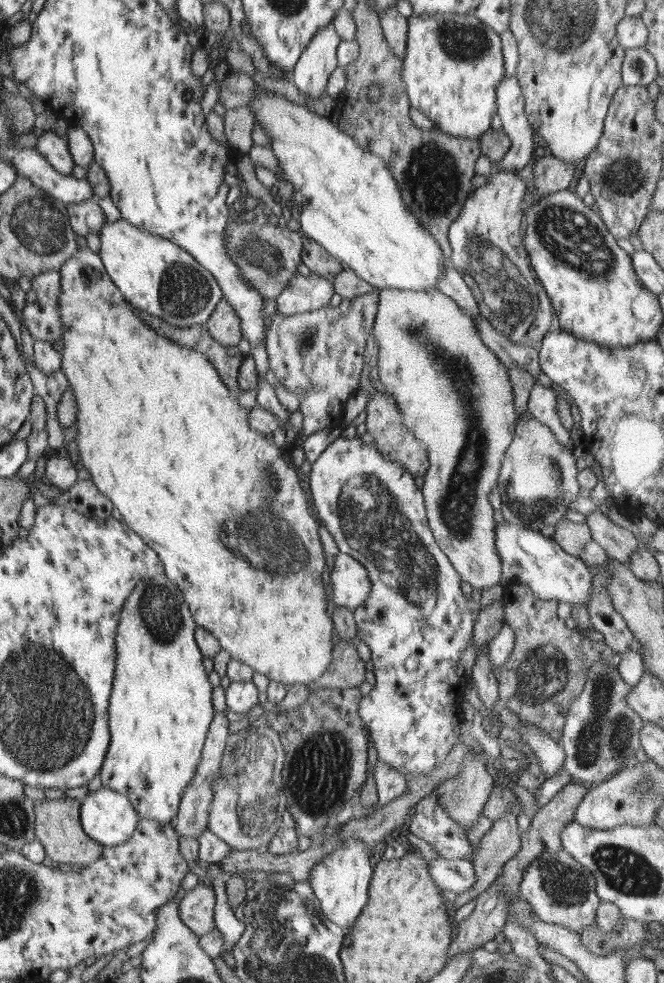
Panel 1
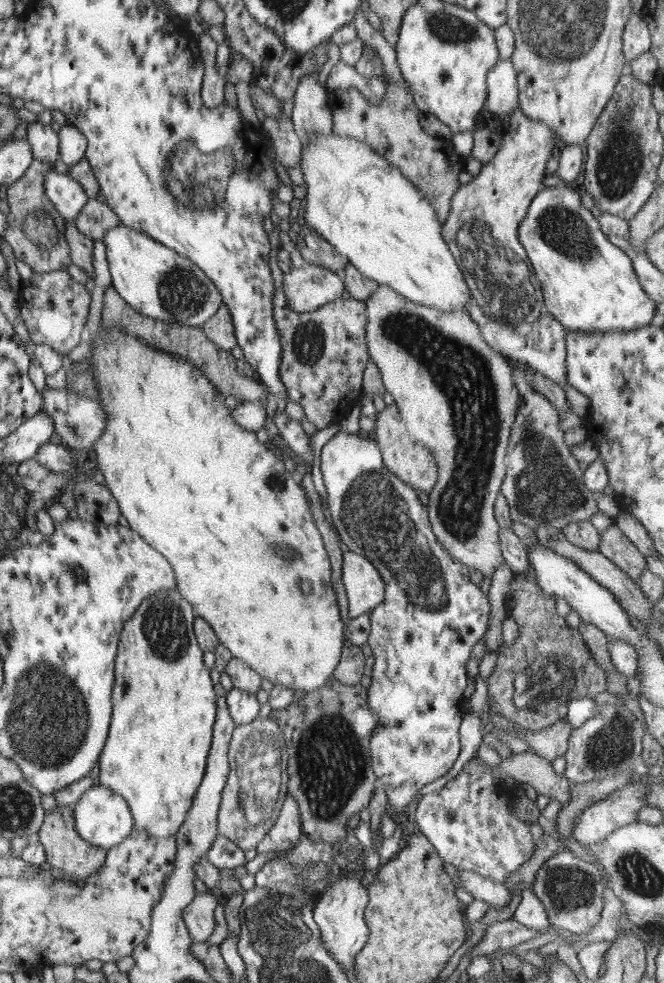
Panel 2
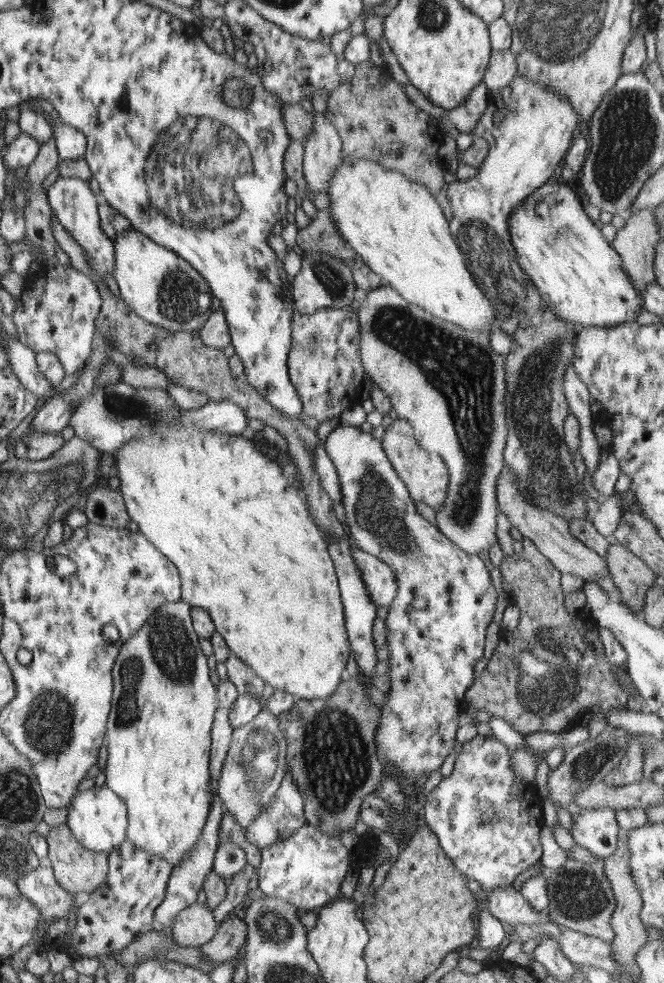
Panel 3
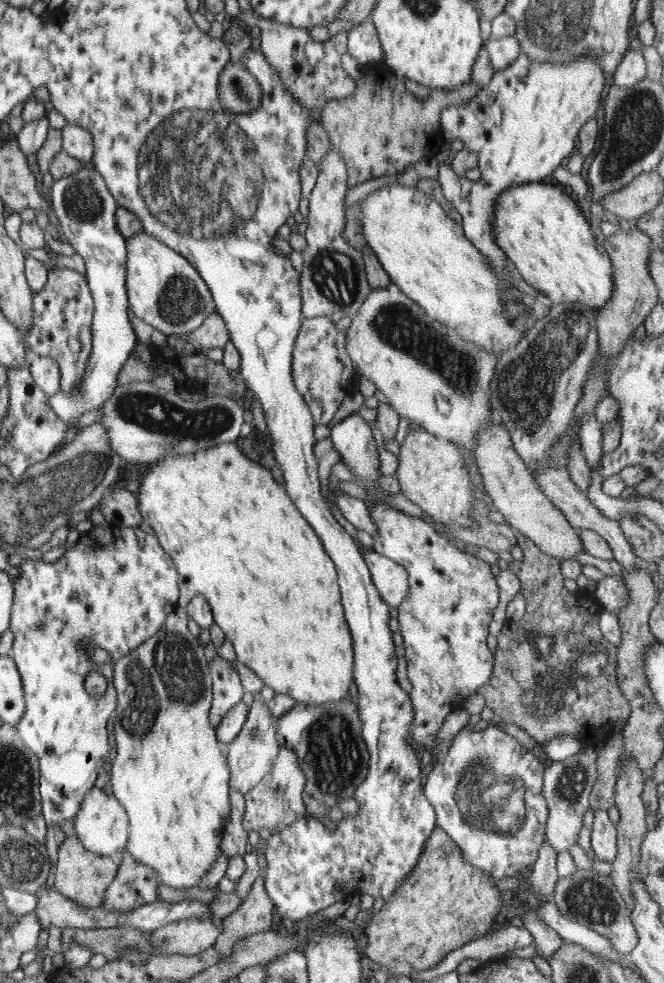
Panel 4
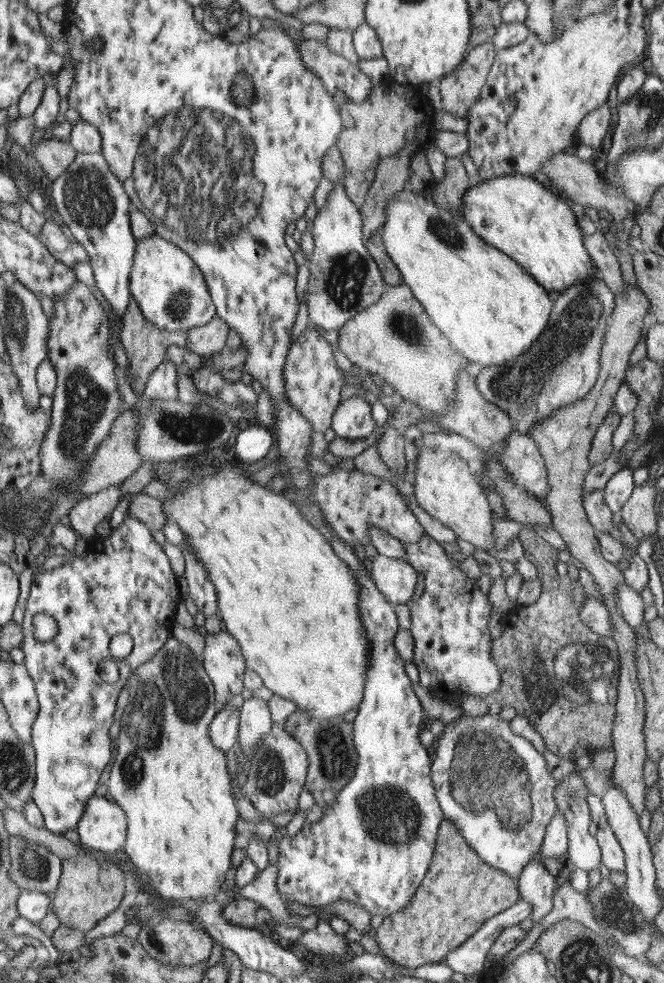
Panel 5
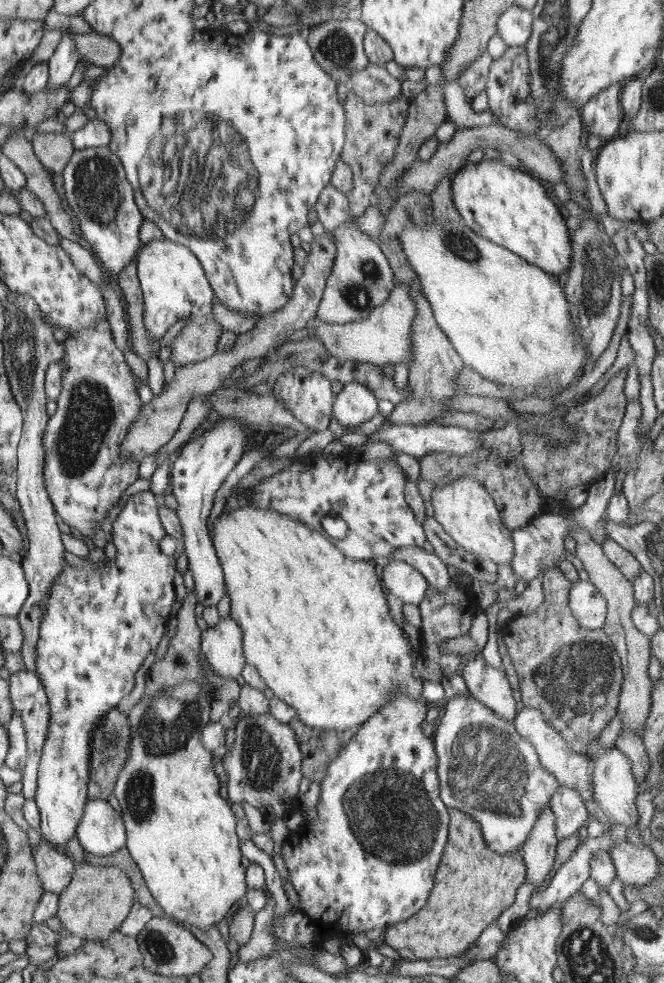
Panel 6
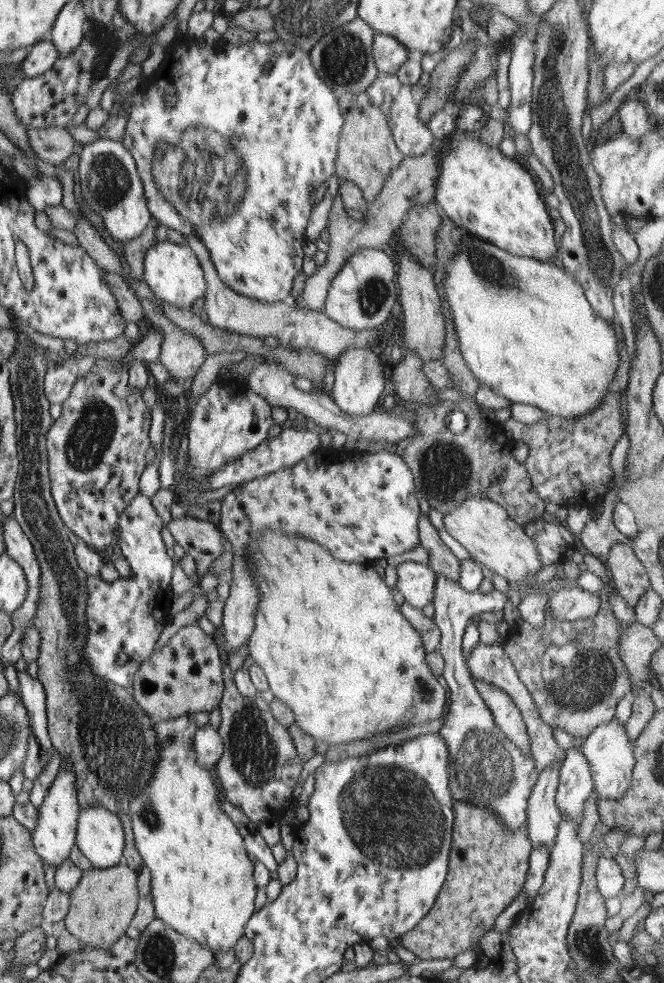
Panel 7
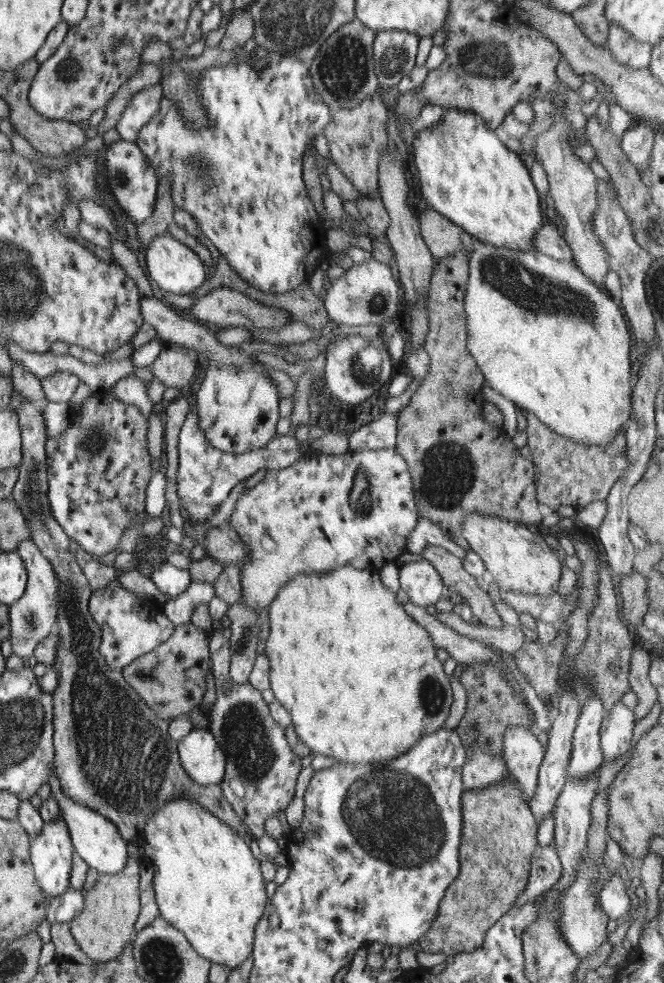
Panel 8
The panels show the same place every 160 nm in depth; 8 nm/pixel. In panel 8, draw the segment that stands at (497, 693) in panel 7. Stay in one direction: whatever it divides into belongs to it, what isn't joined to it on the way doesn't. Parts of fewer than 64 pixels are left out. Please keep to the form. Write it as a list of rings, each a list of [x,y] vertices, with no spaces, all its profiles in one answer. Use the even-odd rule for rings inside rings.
[[[511,726],[503,736],[503,756],[509,774],[527,794],[528,802],[537,787],[539,767],[545,756],[545,749],[531,728]]]

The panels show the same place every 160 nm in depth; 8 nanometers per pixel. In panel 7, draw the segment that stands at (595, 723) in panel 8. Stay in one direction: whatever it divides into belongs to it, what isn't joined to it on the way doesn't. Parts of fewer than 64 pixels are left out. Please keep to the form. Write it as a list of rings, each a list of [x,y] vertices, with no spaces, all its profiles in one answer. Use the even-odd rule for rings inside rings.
[[[574,739],[573,745],[569,749],[565,749],[565,760],[561,764],[559,771],[559,785],[555,801],[562,812],[562,815],[572,817],[578,824],[583,819],[584,802],[590,796],[594,788],[593,776],[590,771],[590,764],[586,760],[586,756],[581,751],[582,739]]]

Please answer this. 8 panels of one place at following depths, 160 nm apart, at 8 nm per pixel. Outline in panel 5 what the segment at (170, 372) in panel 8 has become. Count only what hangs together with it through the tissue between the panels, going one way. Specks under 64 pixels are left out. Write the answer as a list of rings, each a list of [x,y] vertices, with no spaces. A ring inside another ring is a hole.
[[[216,315],[210,322],[186,332],[186,348],[203,358],[209,357],[226,347],[229,329],[229,324]]]

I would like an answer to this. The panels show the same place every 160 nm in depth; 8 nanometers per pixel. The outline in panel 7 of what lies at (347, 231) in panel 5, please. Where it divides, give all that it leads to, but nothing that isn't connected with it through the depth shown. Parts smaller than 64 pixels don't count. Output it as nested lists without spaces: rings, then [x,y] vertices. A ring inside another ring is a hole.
[[[362,248],[345,260],[340,272],[332,280],[325,298],[324,312],[334,322],[361,331],[385,324],[392,315],[399,288],[394,262],[383,249]]]

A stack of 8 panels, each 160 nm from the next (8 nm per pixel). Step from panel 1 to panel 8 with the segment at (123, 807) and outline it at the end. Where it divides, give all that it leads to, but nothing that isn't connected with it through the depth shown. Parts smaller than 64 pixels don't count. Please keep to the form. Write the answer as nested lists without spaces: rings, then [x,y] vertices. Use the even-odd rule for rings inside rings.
[[[52,771],[48,784],[53,797],[57,800],[63,819],[70,829],[71,843],[75,847],[75,852],[88,863],[90,868],[98,870],[101,874],[112,875],[122,871],[127,866],[128,854],[126,854],[126,842],[120,838],[118,826],[114,821],[104,818],[103,813],[96,812],[95,809],[88,808],[87,805],[80,804],[64,794],[55,771]]]

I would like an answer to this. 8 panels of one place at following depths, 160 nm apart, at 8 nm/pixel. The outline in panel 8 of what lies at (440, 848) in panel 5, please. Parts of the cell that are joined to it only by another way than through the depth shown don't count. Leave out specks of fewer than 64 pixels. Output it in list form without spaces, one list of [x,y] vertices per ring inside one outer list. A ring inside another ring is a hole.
[[[506,779],[488,785],[482,790],[463,791],[462,795],[462,834],[459,848],[461,872],[447,888],[439,904],[439,913],[419,940],[424,952],[443,952],[445,955],[459,952],[472,953],[483,945],[489,928],[513,908],[517,897],[524,892],[531,871],[531,858],[538,846],[538,822],[521,795],[515,779]]]

